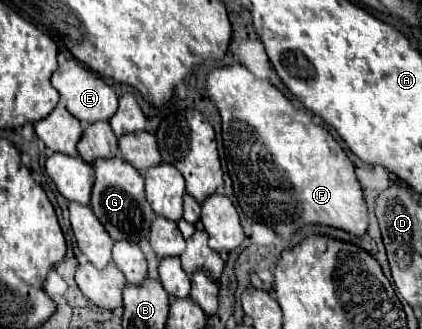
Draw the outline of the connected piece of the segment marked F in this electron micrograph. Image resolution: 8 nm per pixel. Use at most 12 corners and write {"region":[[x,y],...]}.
{"region":[[239,63],[209,69],[249,219],[367,231],[331,133]]}

